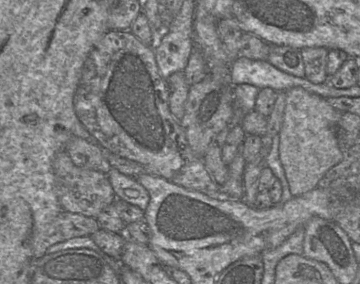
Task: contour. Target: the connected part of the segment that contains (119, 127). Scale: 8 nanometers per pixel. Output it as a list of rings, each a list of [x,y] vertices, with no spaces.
[[[108,30],[95,44],[84,63],[81,79],[74,96],[74,109],[77,118],[94,138],[94,141],[112,154],[136,161],[145,168],[147,174],[163,177],[166,180],[186,189],[200,191],[213,198],[229,198],[221,191],[220,187],[213,180],[204,164],[204,158],[196,154],[191,149],[185,135],[185,130],[180,124],[180,120],[177,119],[169,109],[169,94],[166,80],[161,77],[158,70],[154,48],[150,45],[145,45],[142,43],[133,33],[130,32],[130,30]]]

